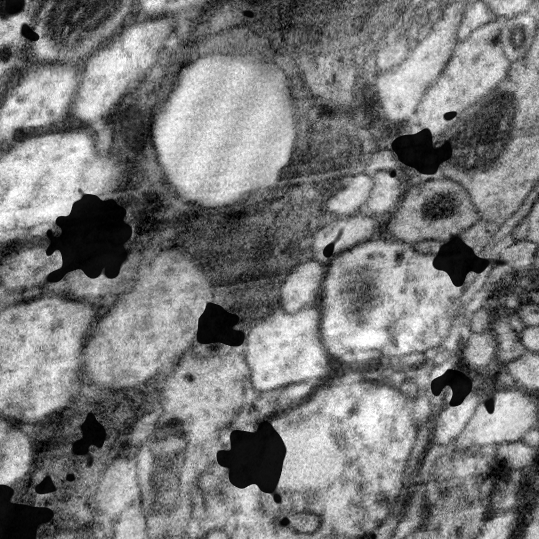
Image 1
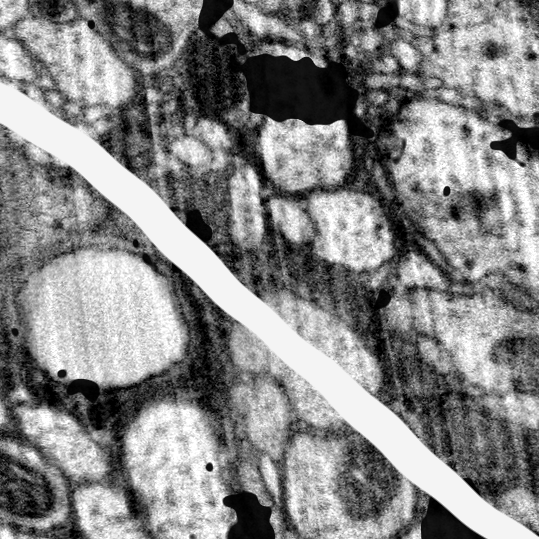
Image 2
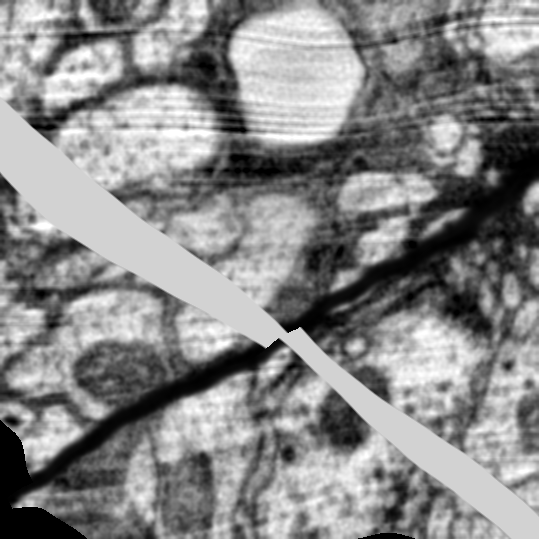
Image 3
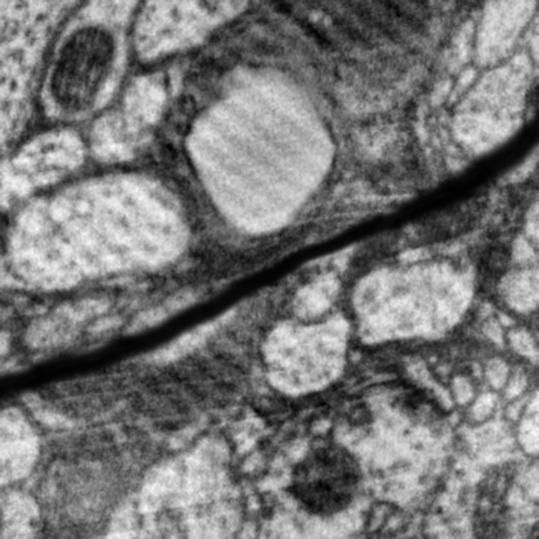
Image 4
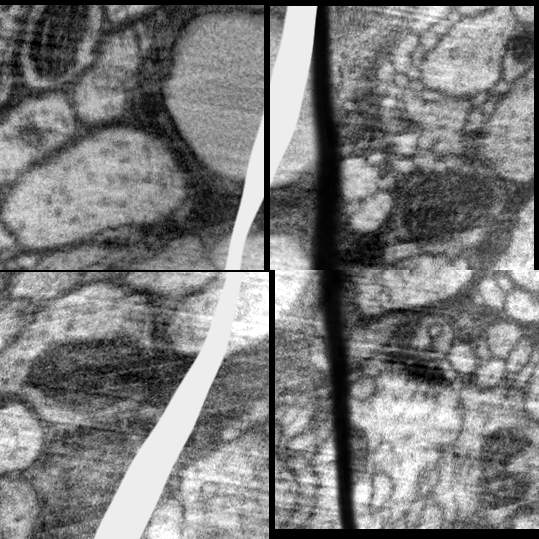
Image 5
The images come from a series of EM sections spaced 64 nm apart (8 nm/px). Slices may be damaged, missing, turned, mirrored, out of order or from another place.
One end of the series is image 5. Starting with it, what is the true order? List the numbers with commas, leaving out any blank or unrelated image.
5, 4, 3, 2, 1

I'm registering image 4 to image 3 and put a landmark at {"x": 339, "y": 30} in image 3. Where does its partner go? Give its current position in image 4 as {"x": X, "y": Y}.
{"x": 308, "y": 107}

